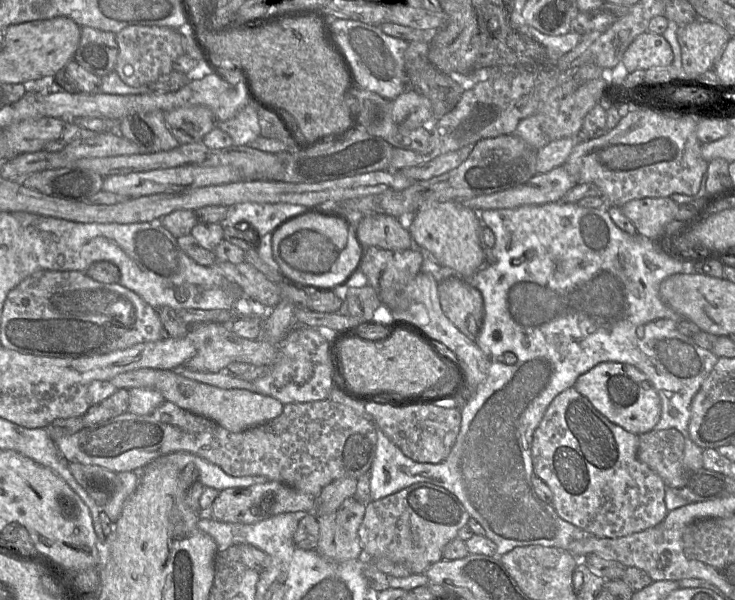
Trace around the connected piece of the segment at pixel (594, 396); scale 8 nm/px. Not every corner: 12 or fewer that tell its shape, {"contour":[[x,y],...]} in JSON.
{"contour":[[599,363],[573,388],[632,434],[660,420],[660,397],[633,365]]}

